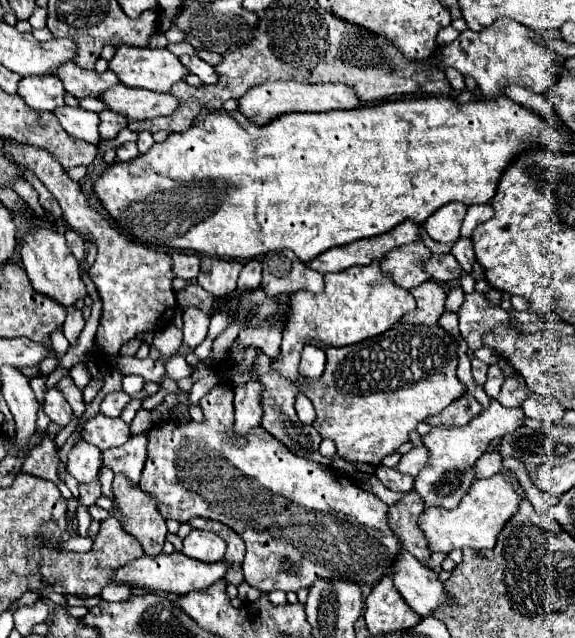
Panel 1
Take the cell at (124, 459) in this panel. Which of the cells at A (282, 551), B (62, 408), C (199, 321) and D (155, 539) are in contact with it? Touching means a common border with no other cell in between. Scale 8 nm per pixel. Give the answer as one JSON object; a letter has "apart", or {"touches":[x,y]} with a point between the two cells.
{"A":{"touches":[145,458]},"B":"apart","C":"apart","D":{"touches":[126,478]}}

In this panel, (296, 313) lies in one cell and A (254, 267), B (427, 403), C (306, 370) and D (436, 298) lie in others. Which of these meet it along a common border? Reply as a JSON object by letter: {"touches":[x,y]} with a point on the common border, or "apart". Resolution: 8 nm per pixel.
{"A":"apart","B":{"touches":[363,339]},"C":{"touches":[301,352]},"D":{"touches":[414,302]}}

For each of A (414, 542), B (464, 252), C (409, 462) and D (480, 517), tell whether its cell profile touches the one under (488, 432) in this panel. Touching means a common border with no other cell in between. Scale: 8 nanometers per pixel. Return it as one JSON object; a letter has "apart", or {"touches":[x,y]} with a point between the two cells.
{"A":{"touches":[420,497]},"B":"apart","C":{"touches":[425,460]},"D":{"touches":[457,504]}}

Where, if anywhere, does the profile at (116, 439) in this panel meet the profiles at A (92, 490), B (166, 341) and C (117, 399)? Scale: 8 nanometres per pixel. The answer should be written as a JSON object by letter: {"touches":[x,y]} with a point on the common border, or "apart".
{"A":"apart","B":"apart","C":{"touches":[108,415]}}

